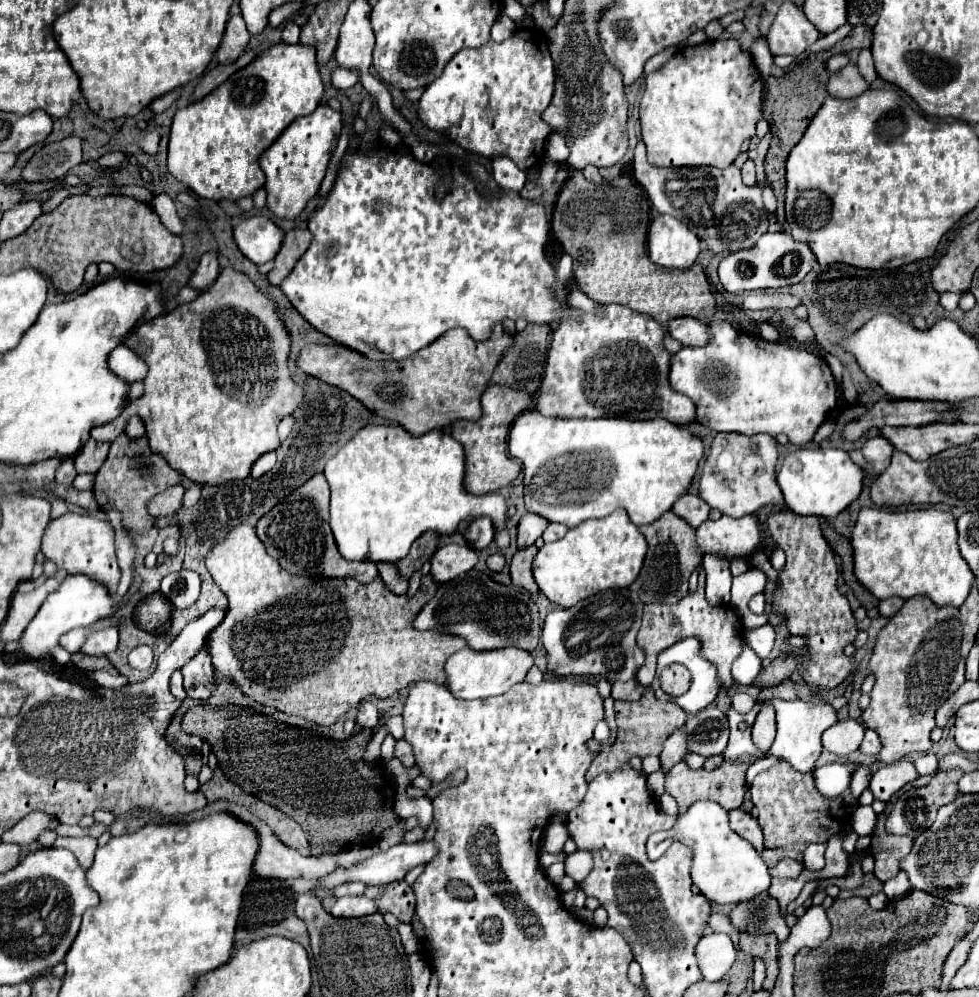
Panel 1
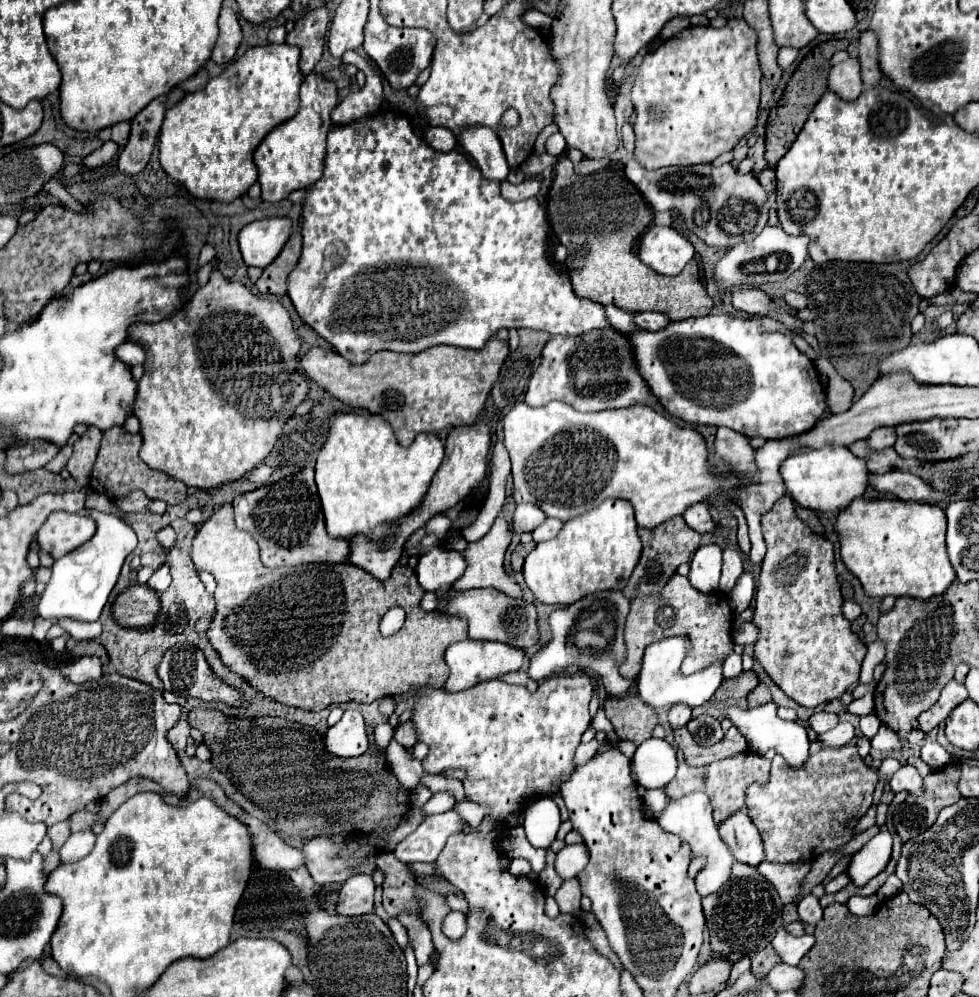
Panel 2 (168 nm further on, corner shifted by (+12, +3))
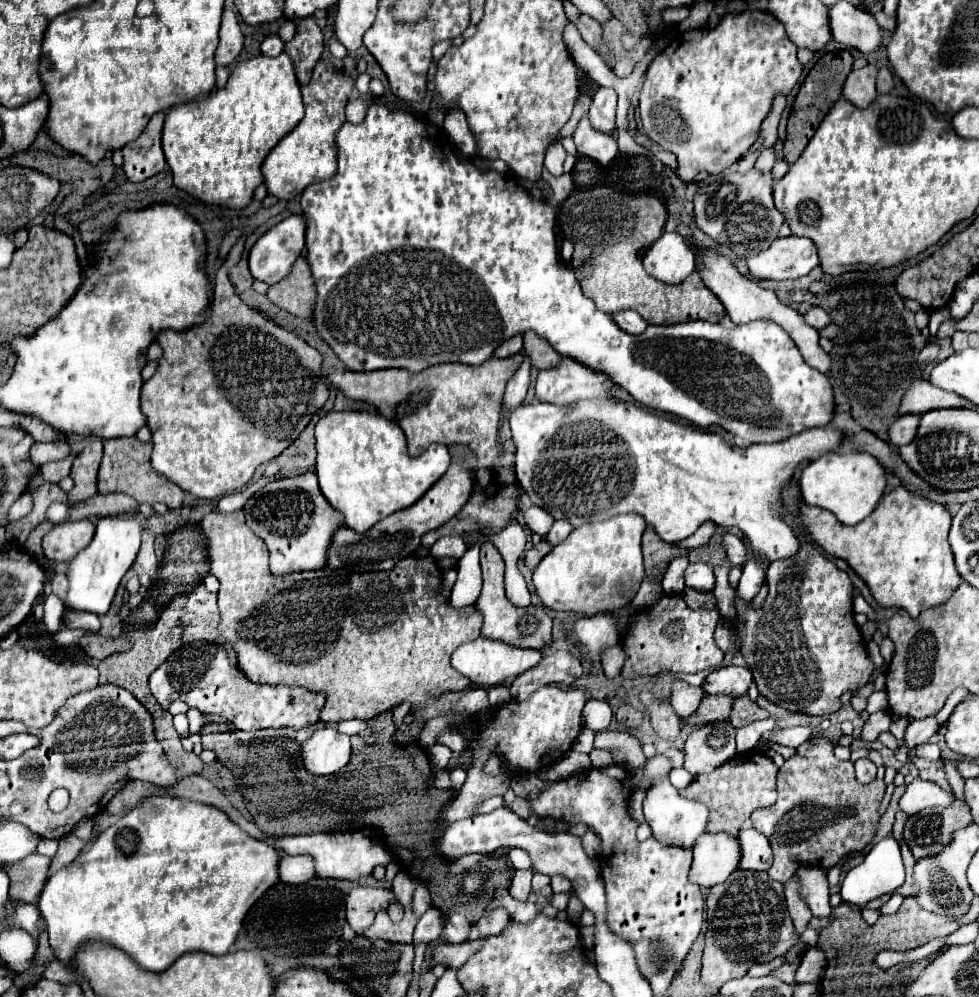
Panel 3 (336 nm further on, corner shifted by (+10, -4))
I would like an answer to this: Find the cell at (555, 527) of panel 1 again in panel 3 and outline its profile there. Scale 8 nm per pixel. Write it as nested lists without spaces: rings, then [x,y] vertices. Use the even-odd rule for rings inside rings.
[[[555,521],[545,539],[547,539],[551,545],[559,545],[571,531],[573,531],[571,523],[567,523],[567,521]]]

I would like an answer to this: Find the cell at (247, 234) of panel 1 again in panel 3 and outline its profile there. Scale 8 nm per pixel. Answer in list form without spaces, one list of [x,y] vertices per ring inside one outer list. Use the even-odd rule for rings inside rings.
[[[291,215],[291,217],[283,219],[281,223],[277,223],[275,227],[271,227],[265,235],[261,235],[259,241],[253,245],[253,249],[249,253],[251,275],[259,281],[269,283],[269,285],[279,283],[281,279],[285,279],[289,275],[295,259],[305,249],[305,229],[307,229],[305,217],[303,215]]]

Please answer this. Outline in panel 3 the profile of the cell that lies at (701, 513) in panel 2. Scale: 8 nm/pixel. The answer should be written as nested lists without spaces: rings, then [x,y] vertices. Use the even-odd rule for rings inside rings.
[[[727,533],[727,535],[723,537],[723,549],[725,549],[729,561],[731,561],[735,567],[743,567],[743,563],[747,561],[747,549],[745,549],[745,545],[743,545],[743,541],[741,541],[739,537]]]

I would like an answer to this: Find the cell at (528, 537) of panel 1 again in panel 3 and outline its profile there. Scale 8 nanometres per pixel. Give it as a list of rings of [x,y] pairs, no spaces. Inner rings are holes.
[[[529,507],[527,511],[525,511],[525,523],[527,523],[527,527],[533,531],[533,533],[537,533],[537,535],[541,535],[541,537],[545,537],[547,535],[547,531],[551,529],[551,525],[553,525],[553,521],[555,519],[551,519],[551,515],[547,515],[547,511],[543,511],[541,507]]]

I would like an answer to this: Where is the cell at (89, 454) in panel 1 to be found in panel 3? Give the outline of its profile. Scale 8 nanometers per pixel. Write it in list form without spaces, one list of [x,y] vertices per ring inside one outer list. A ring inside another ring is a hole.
[[[89,443],[71,465],[71,479],[75,481],[73,489],[67,493],[71,503],[85,501],[97,493],[97,471],[103,457],[103,443]]]

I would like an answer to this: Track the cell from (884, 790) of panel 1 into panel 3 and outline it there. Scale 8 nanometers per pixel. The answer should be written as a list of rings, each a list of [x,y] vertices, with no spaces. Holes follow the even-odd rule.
[[[913,779],[899,801],[899,809],[905,815],[915,815],[927,807],[947,807],[953,803],[953,791],[941,789],[937,783]]]

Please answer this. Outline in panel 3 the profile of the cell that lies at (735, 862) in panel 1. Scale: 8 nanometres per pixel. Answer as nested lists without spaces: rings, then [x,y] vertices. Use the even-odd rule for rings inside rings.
[[[669,777],[655,781],[647,789],[643,811],[645,811],[645,819],[649,827],[653,829],[653,837],[667,845],[693,847],[695,839],[707,831],[707,807],[703,803],[695,803],[695,801],[681,797],[679,791],[669,783]]]

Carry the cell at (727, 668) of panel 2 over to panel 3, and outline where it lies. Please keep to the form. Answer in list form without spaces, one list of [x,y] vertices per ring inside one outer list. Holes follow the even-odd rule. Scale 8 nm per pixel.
[[[727,665],[711,671],[703,683],[703,689],[709,695],[731,695],[733,699],[737,699],[747,695],[751,683],[753,683],[753,675],[747,667]]]

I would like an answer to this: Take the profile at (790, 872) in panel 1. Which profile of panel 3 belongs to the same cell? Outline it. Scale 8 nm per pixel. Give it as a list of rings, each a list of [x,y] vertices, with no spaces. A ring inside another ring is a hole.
[[[791,879],[791,881],[785,883],[785,895],[787,895],[787,909],[789,909],[789,915],[793,919],[795,933],[801,935],[807,929],[807,923],[811,919],[811,909],[799,897],[799,883],[795,879]]]

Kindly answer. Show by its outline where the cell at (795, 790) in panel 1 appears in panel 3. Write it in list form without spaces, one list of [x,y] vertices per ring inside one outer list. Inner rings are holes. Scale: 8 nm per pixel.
[[[815,735],[807,739],[803,745],[797,747],[795,755],[785,761],[785,765],[779,769],[777,775],[777,791],[779,799],[773,807],[757,809],[751,815],[751,823],[757,831],[761,831],[773,849],[773,865],[769,869],[771,879],[787,883],[791,875],[801,865],[819,865],[819,867],[835,867],[843,861],[849,853],[861,853],[875,837],[877,825],[879,825],[879,807],[885,795],[885,783],[881,779],[875,779],[873,783],[861,785],[855,779],[855,769],[851,761],[839,761],[833,753],[835,745],[831,739],[823,735]]]

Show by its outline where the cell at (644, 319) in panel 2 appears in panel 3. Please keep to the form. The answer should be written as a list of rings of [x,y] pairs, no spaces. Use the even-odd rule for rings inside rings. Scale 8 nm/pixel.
[[[619,311],[619,313],[613,313],[611,319],[613,319],[623,331],[627,331],[627,333],[631,333],[631,335],[639,335],[639,333],[643,333],[643,329],[647,327],[647,323],[645,323],[645,321],[639,317],[639,313],[635,313],[635,311]]]

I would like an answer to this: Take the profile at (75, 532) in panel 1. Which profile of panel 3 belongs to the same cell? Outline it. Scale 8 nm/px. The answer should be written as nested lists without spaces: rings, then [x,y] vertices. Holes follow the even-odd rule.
[[[91,519],[59,523],[43,537],[43,553],[49,561],[71,561],[89,545],[93,531],[95,523]]]

